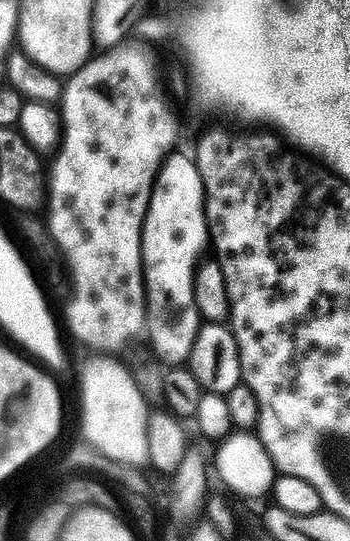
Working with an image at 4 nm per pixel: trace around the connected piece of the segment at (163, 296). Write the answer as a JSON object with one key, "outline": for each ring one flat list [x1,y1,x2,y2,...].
{"outline":[[174,154,166,160,157,176,143,232,145,297,149,299,151,344,153,340,154,348,169,366,181,366,190,359,203,325,203,319,196,306,195,284,197,270,206,259,205,251,208,253,210,248,209,219,205,213,205,183,197,169,197,161,192,155]]}

